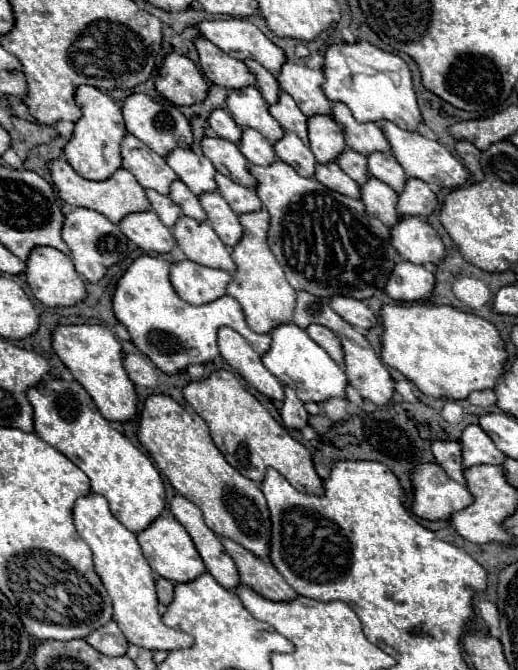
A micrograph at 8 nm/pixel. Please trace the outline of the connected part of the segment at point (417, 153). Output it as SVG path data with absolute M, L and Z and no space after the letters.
M386 121L384 123L384 135L386 139L390 141L392 145L392 151L394 151L394 157L398 159L398 163L404 167L406 175L408 177L416 177L416 179L422 179L424 183L428 185L438 185L438 187L450 187L450 189L458 189L466 183L468 179L468 173L466 173L466 167L462 165L460 159L456 159L444 145L440 145L438 141L430 141L426 137L422 137L420 133L410 133L410 131L404 131L400 129L398 125Z

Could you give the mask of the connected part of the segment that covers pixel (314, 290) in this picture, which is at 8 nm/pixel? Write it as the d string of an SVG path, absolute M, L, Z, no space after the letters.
M284 161L268 167L254 165L250 173L258 179L256 193L270 213L270 251L296 291L308 291L320 299L342 295L364 301L376 289L384 289L398 253L390 243L390 227L368 215L360 199L336 193L316 177L300 177Z

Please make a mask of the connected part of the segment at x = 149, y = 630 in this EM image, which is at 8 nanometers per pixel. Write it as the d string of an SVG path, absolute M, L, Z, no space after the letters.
M88 493L80 497L74 505L74 525L80 537L90 545L94 555L94 567L100 575L108 595L112 597L114 605L114 621L118 623L120 631L128 639L128 643L144 647L144 649L188 649L192 645L192 637L184 631L170 629L162 623L158 613L158 599L156 599L156 579L148 561L142 555L142 549L136 541L136 535L128 531L108 509L108 501L102 495Z

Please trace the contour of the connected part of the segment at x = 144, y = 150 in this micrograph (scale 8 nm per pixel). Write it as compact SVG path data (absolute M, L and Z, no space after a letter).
M130 133L122 141L122 167L128 169L142 187L154 189L162 195L168 195L170 183L178 179L164 157L154 153Z

